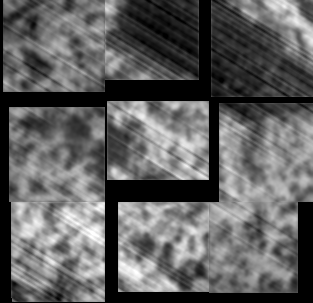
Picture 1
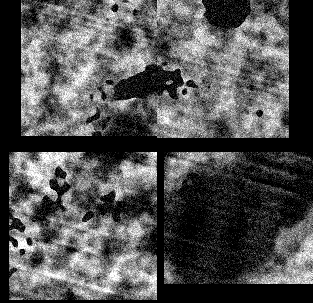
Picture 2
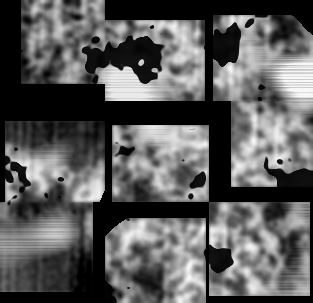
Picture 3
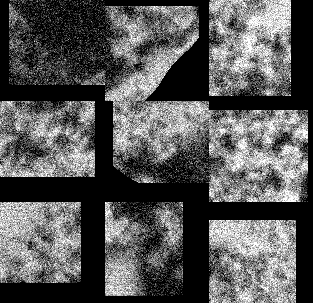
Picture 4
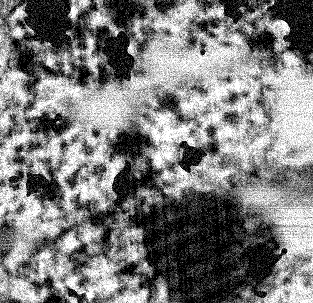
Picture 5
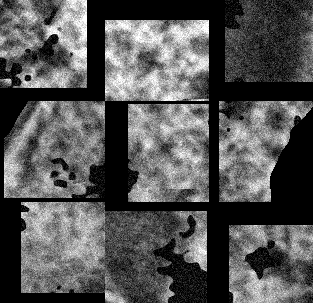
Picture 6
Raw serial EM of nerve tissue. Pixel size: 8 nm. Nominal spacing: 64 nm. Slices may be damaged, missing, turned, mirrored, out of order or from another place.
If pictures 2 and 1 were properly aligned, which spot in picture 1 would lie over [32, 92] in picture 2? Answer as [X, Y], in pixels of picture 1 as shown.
[38, 228]

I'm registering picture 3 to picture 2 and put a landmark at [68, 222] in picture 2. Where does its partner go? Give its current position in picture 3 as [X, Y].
[244, 264]

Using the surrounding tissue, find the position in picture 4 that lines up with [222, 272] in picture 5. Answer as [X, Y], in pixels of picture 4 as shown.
[75, 51]

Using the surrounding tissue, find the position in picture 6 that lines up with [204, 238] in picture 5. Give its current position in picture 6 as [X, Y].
[260, 44]

